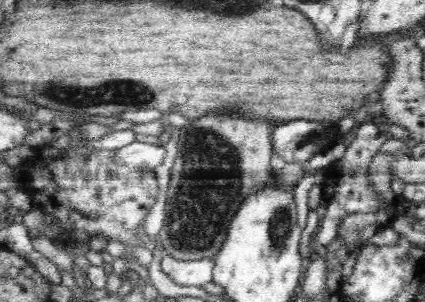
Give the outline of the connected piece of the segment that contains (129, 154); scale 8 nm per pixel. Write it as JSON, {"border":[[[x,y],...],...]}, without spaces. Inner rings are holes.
{"border":[[[134,140],[115,151],[116,161],[138,169],[154,170],[164,161],[166,152],[163,145],[155,145]]]}

